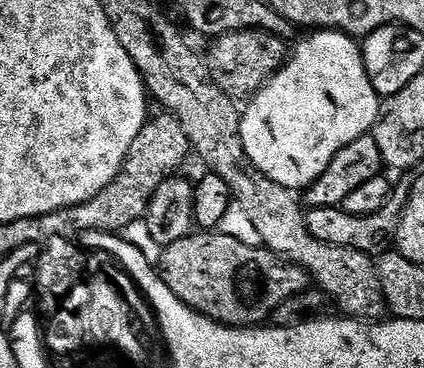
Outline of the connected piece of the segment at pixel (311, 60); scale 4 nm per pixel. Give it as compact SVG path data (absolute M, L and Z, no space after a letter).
M319 29L311 30L306 36L307 39L295 45L294 56L286 64L283 62L266 80L265 87L245 104L246 112L240 115L242 124L236 127L250 166L295 193L311 187L344 145L352 145L352 141L367 134L382 108L382 99L368 77L357 38L340 31Z

